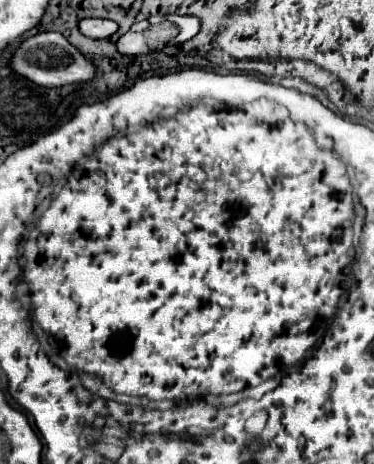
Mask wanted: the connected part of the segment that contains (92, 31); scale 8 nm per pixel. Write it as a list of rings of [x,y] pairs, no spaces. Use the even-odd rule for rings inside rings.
[[[81,19],[79,29],[87,37],[103,39],[103,37],[111,37],[117,31],[117,23],[115,21],[103,21],[103,19]]]

